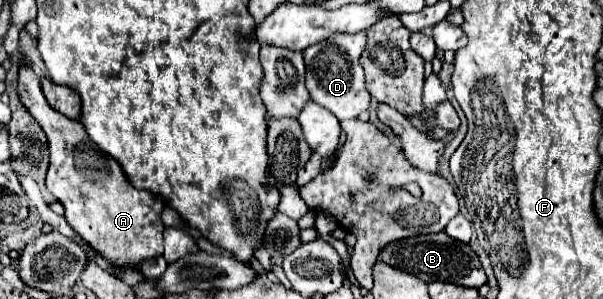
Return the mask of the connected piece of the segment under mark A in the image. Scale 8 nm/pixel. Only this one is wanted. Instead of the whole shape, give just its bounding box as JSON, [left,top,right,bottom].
[18,65,166,267]

